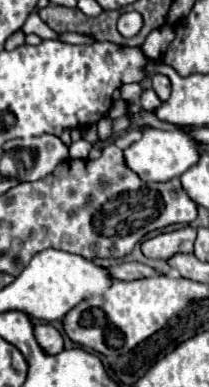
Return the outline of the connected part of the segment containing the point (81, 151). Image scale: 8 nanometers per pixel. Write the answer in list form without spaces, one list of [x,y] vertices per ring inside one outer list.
[[[85,139],[73,143],[73,145],[69,147],[69,157],[71,157],[71,159],[85,159],[85,157],[89,155],[89,151],[93,149],[93,145],[95,145],[95,143],[85,141]]]

